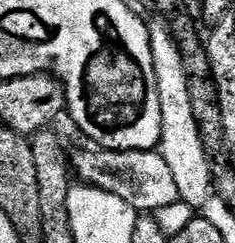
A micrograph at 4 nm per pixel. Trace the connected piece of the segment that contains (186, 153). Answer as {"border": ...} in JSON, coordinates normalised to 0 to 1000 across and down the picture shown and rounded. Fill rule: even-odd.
{"border":[[[698,74],[638,78],[638,181],[647,185],[647,284],[681,399],[689,486],[689,584],[681,634],[715,663],[715,695],[749,745],[757,815],[821,860],[855,860],[902,807],[911,733],[894,724],[894,654],[851,580],[851,531],[817,465],[817,399],[800,399],[800,317],[783,300],[783,251],[757,214],[723,99]]]}

